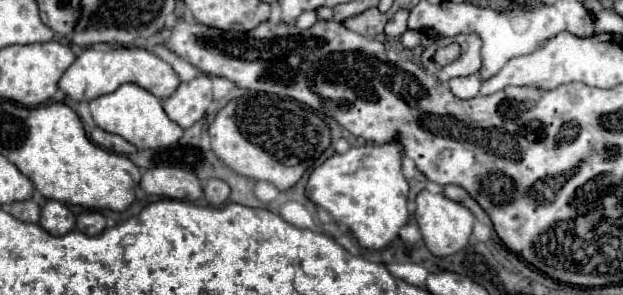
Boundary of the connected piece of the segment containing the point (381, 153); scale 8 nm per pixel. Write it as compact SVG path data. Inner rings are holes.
M402 145L352 147L348 153L332 155L316 167L308 179L306 195L324 207L338 223L346 225L364 249L382 249L392 243L408 223L408 181L402 175Z

